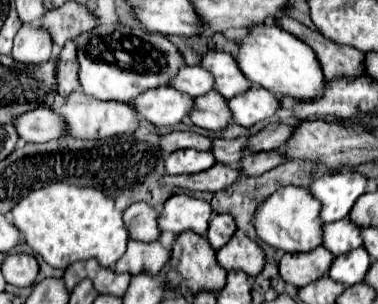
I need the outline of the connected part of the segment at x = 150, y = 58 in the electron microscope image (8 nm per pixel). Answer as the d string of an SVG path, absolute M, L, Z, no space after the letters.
M118 23L98 25L78 37L80 85L84 93L104 101L134 101L140 93L154 87L168 87L178 69L184 67L184 57L178 47L160 33L148 33L140 27L122 27Z

